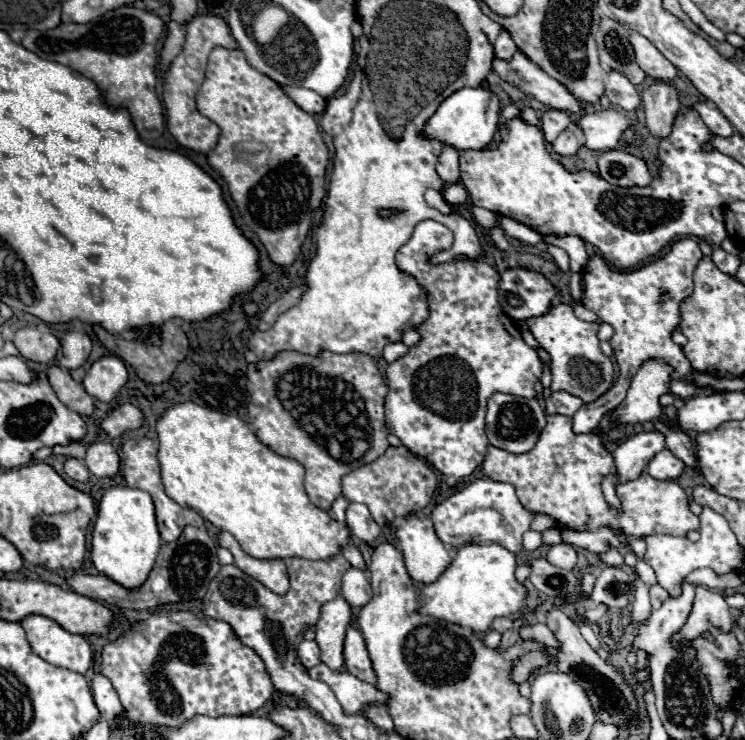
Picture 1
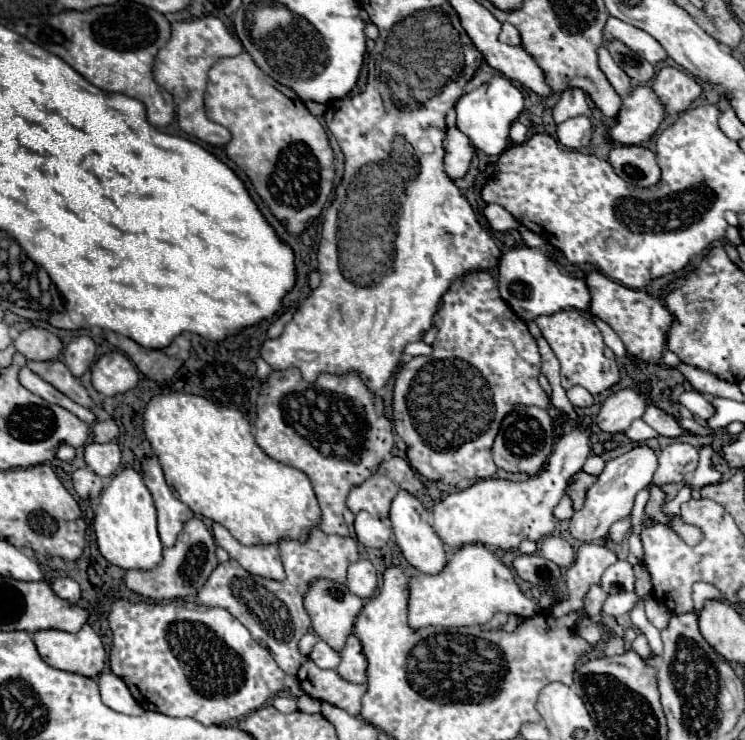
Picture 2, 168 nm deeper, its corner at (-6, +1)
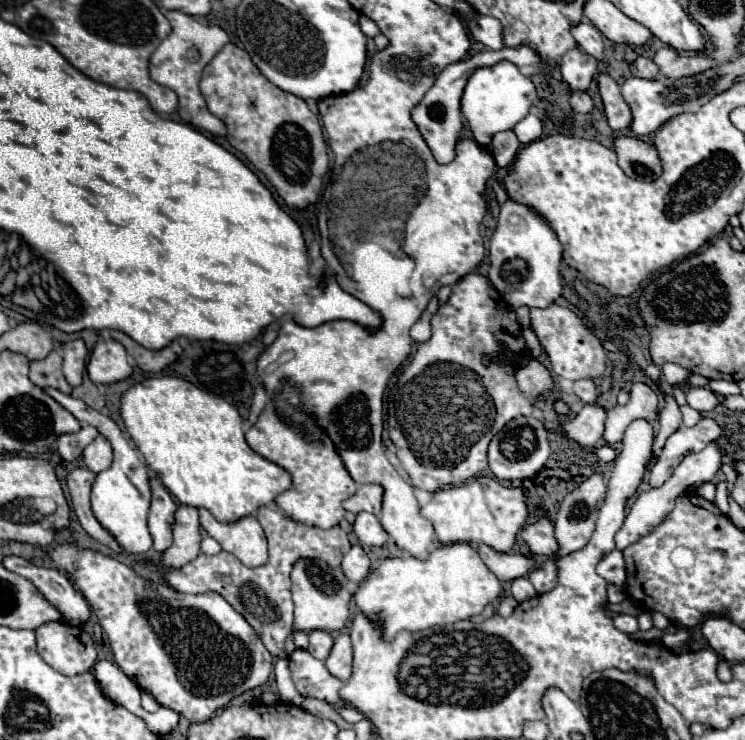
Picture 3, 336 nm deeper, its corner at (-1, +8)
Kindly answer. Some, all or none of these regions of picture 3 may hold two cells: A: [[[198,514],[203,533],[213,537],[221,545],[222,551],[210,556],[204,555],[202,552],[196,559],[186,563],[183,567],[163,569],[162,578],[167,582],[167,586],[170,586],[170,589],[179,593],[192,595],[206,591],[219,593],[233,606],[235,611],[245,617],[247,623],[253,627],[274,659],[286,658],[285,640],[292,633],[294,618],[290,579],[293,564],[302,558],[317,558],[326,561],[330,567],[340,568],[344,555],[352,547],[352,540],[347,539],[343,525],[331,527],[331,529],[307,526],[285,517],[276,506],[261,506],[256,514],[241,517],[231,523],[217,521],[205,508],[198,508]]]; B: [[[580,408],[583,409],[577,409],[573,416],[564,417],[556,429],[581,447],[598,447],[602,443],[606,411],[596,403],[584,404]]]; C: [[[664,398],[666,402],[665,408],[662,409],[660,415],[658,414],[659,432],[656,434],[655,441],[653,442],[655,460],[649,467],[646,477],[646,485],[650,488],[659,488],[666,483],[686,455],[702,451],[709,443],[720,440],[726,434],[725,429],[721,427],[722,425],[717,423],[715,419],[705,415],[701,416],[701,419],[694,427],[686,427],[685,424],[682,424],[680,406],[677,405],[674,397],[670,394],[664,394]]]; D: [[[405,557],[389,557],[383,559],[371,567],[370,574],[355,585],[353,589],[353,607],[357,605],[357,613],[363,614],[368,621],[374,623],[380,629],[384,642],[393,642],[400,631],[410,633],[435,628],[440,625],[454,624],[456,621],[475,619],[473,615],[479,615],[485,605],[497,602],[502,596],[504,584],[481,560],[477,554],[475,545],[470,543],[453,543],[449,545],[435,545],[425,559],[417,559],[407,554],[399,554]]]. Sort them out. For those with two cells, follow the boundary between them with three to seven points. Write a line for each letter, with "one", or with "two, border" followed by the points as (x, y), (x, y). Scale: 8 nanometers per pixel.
A: two, border (254, 515), (267, 545), (267, 558), (264, 563), (247, 566), (231, 553), (222, 550)
B: one
C: two, border (682, 424), (665, 440), (660, 453), (655, 459)
D: one

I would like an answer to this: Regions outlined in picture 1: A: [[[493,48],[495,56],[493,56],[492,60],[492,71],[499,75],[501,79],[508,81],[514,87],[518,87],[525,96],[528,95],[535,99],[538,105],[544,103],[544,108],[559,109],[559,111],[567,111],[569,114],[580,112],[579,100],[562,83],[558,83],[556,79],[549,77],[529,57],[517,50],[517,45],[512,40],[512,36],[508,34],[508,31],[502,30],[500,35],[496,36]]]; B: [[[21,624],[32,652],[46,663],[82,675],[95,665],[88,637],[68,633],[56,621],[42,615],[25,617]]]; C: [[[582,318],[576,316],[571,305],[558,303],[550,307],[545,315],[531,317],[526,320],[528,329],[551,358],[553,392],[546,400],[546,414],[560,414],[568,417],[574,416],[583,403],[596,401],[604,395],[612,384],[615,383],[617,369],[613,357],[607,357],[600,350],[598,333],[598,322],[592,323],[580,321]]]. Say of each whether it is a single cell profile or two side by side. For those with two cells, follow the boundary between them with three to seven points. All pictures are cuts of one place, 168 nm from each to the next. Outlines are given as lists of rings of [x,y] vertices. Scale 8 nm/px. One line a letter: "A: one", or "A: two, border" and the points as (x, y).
A: two, border (517, 51), (508, 59), (495, 56)
B: one
C: two, border (553, 392), (555, 390), (566, 390), (575, 394), (583, 402)

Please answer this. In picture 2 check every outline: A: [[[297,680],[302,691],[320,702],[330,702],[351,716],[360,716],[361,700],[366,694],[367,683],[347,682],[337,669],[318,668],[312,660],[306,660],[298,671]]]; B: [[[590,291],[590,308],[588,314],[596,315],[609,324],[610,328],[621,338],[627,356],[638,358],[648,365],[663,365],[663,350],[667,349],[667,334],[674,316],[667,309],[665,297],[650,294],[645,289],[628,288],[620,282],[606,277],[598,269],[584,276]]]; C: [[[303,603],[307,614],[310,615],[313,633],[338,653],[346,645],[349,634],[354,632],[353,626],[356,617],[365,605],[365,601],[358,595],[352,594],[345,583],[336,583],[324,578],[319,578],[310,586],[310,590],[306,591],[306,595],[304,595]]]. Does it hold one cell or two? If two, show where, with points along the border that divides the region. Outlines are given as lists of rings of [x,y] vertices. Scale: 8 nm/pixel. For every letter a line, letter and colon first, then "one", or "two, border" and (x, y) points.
A: one
B: one
C: one

